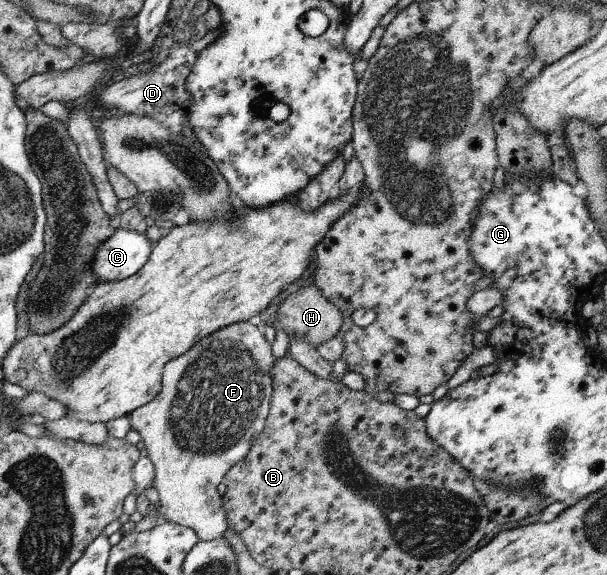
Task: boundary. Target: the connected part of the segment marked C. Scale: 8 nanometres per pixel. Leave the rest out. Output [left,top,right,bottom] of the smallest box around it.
[91,228,151,284]

